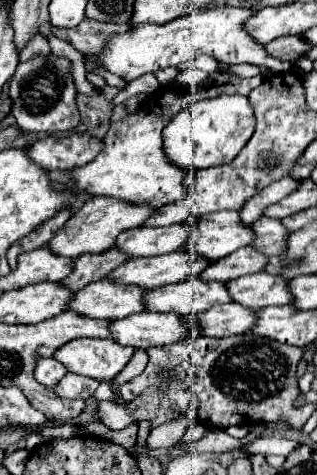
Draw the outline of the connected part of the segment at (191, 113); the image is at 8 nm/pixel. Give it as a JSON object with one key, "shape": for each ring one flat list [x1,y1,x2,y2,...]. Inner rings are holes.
{"shape":[[220,95,190,103,164,129,164,153,182,169,206,169,230,163,254,133,256,117,248,97]]}

